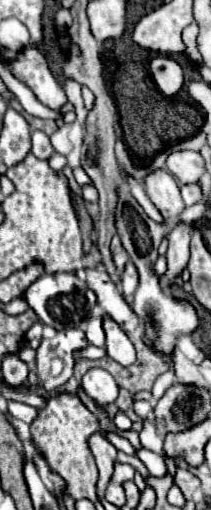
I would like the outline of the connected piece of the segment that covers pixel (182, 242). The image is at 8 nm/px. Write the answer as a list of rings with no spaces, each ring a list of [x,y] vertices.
[[[179,222],[171,232],[169,232],[169,250],[167,250],[167,276],[161,278],[165,286],[173,282],[177,274],[187,266],[189,262],[189,236],[191,236],[191,224],[189,222]]]

